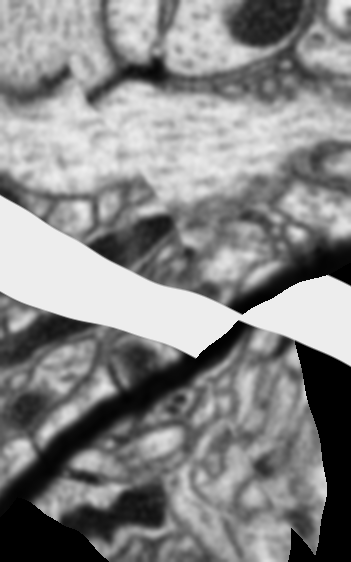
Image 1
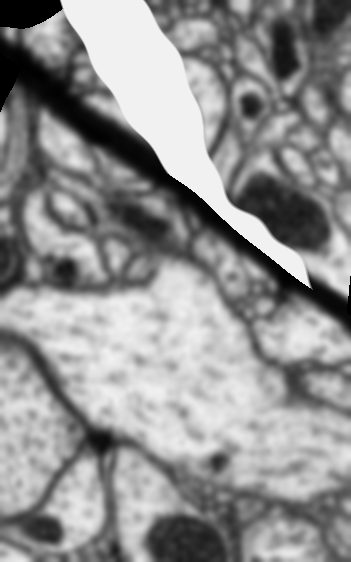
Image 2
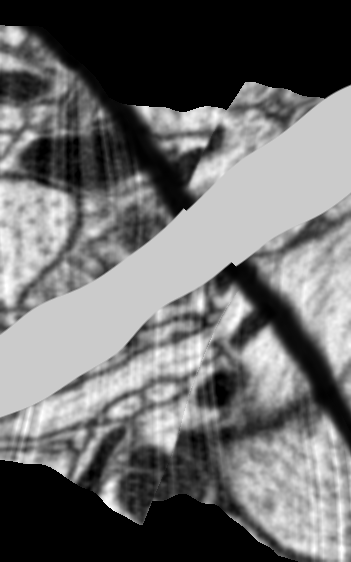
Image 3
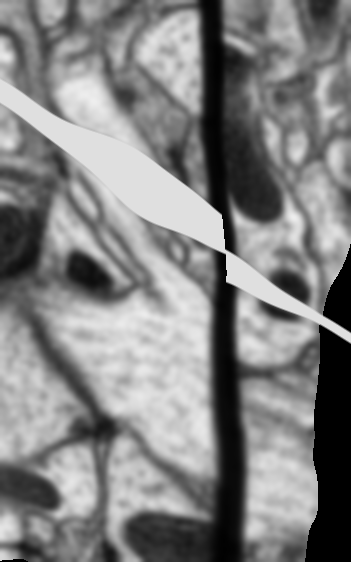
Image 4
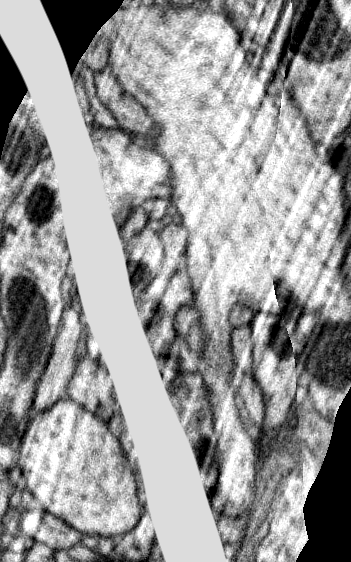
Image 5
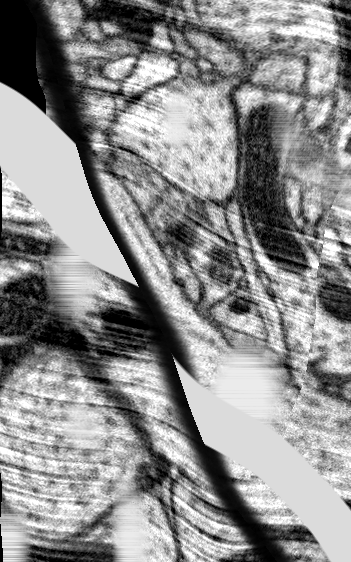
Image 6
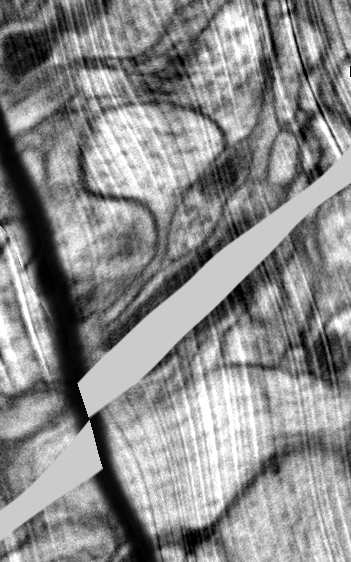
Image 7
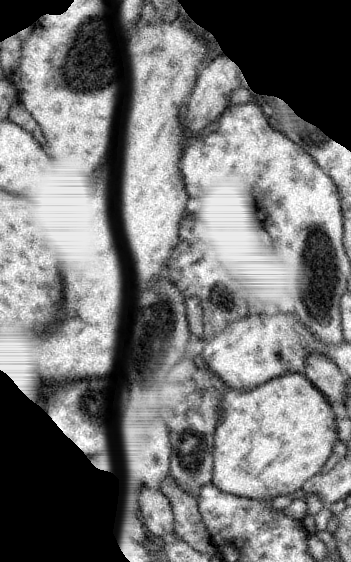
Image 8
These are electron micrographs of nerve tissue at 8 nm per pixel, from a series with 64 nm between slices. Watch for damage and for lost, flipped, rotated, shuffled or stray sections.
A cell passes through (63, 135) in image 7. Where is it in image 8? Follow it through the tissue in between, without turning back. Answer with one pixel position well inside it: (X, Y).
(320, 369)

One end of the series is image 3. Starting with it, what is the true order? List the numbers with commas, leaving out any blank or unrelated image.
3, 6, 4, 5, 2, 8, 7, 1

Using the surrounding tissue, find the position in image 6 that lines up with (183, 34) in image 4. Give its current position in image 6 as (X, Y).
(159, 114)

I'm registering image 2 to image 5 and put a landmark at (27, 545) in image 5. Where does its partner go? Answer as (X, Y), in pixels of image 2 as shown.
(194, 8)

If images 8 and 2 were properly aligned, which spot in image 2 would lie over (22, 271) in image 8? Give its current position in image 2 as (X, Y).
(21, 408)

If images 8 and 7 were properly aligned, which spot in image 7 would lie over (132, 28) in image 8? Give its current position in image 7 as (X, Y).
(58, 534)

